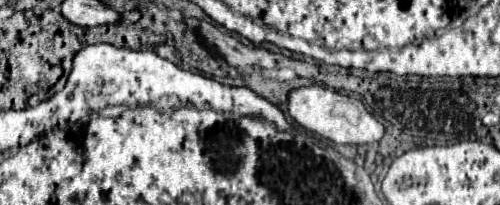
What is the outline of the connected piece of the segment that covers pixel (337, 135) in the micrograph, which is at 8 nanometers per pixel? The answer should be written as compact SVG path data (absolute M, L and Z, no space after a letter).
M308 85L308 87L292 89L288 93L288 113L304 129L314 131L334 143L366 145L366 143L380 141L384 135L382 123L364 109L360 99L340 95L338 91L322 87L322 85Z

